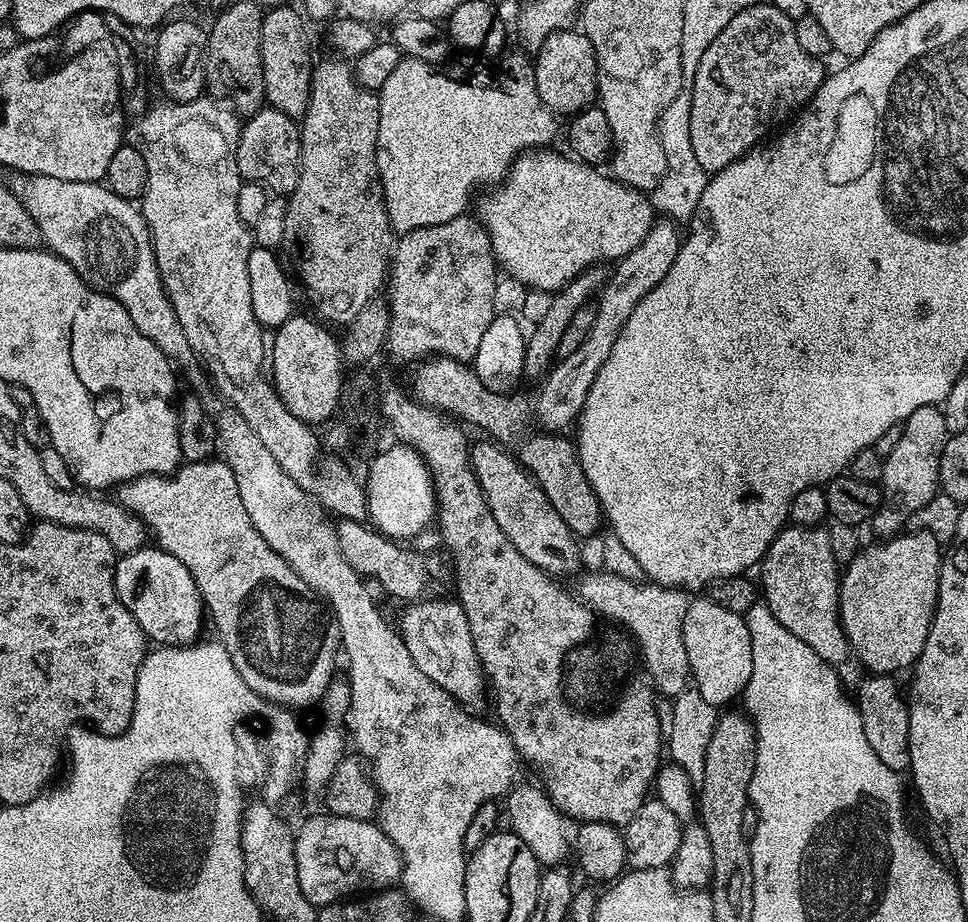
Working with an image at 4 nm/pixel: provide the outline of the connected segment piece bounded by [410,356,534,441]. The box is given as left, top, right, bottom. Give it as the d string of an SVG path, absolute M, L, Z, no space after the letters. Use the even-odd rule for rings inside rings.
M438 356L425 359L413 368L416 369L412 372L412 399L419 400L427 408L435 408L437 412L447 414L465 425L477 424L484 431L481 433L489 437L508 440L523 430L528 419L533 419L534 404L531 399L527 400L524 396L516 396L517 394L491 392L479 381L475 367L469 366L465 361Z

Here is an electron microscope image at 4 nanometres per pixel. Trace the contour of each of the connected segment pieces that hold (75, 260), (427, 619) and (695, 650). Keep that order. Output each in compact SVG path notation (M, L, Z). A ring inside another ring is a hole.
M25 175L24 180L18 187L18 195L22 206L26 206L26 210L30 214L30 218L34 218L34 222L38 222L38 230L40 231L41 241L46 245L47 251L61 256L66 262L70 262L70 266L74 266L74 270L80 275L89 286L95 288L98 292L105 292L107 296L113 296L118 302L122 302L122 306L126 306L126 314L130 314L130 318L134 318L134 326L138 330L142 330L142 334L146 334L146 338L150 338L150 342L154 342L154 346L158 346L158 350L162 350L162 354L166 354L173 365L184 367L184 372L188 375L188 380L196 388L209 387L210 380L206 375L203 367L198 363L198 357L193 352L190 342L186 342L186 334L182 334L182 326L178 326L178 318L174 314L174 306L170 306L166 290L162 286L162 278L158 274L158 266L154 258L154 250L152 249L152 236L148 233L148 223L144 221L143 211L133 201L123 200L118 194L114 194L112 189L100 182L70 182L66 178L50 178L49 176L31 176Z
M421 598L409 603L405 607L408 609L400 616L398 631L406 650L410 650L414 666L418 666L418 670L422 670L426 678L450 693L461 708L466 708L473 714L483 713L486 677L484 667L474 650L474 638L470 638L470 622L466 622L466 614L455 599L428 599Z
M707 596L695 597L689 601L682 632L690 674L695 689L705 702L722 708L730 700L737 699L751 683L753 674L753 646L747 619L741 613L719 606Z

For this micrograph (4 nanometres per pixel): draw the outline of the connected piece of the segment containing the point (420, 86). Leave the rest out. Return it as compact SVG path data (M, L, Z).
M401 58L398 66L394 66L394 72L390 78L378 90L380 97L380 117L378 118L378 142L376 143L376 161L380 171L380 181L384 187L384 205L388 211L388 221L392 223L397 233L403 234L410 230L425 228L426 226L438 226L442 222L450 222L450 218L458 218L469 211L468 203L472 200L476 188L483 184L496 186L503 181L508 174L508 167L516 161L522 150L536 150L541 146L548 146L552 135L556 132L557 117L541 101L536 89L536 77L531 71L520 72L512 76L504 85L500 84L471 84L468 80L455 80L452 76L440 72L439 67L427 64L421 60Z

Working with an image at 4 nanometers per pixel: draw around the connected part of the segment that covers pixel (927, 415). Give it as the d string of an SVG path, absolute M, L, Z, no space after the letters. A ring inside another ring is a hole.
M935 404L922 406L904 420L902 431L904 433L893 442L892 449L884 456L884 473L879 481L883 500L870 521L870 528L880 538L891 538L903 533L914 510L922 510L926 502L934 499L940 486L942 446L950 435L946 430L943 411Z

